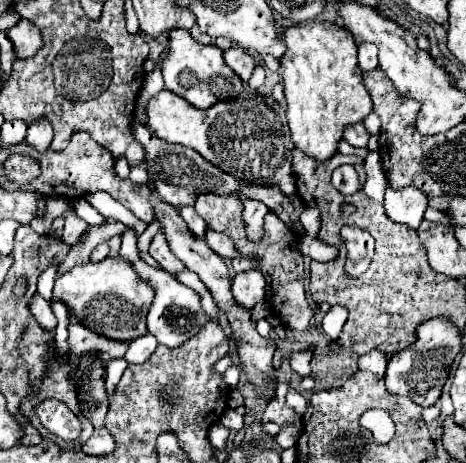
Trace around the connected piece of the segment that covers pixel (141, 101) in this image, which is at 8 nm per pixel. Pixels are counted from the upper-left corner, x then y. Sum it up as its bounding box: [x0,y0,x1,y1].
[136,46,168,122]

